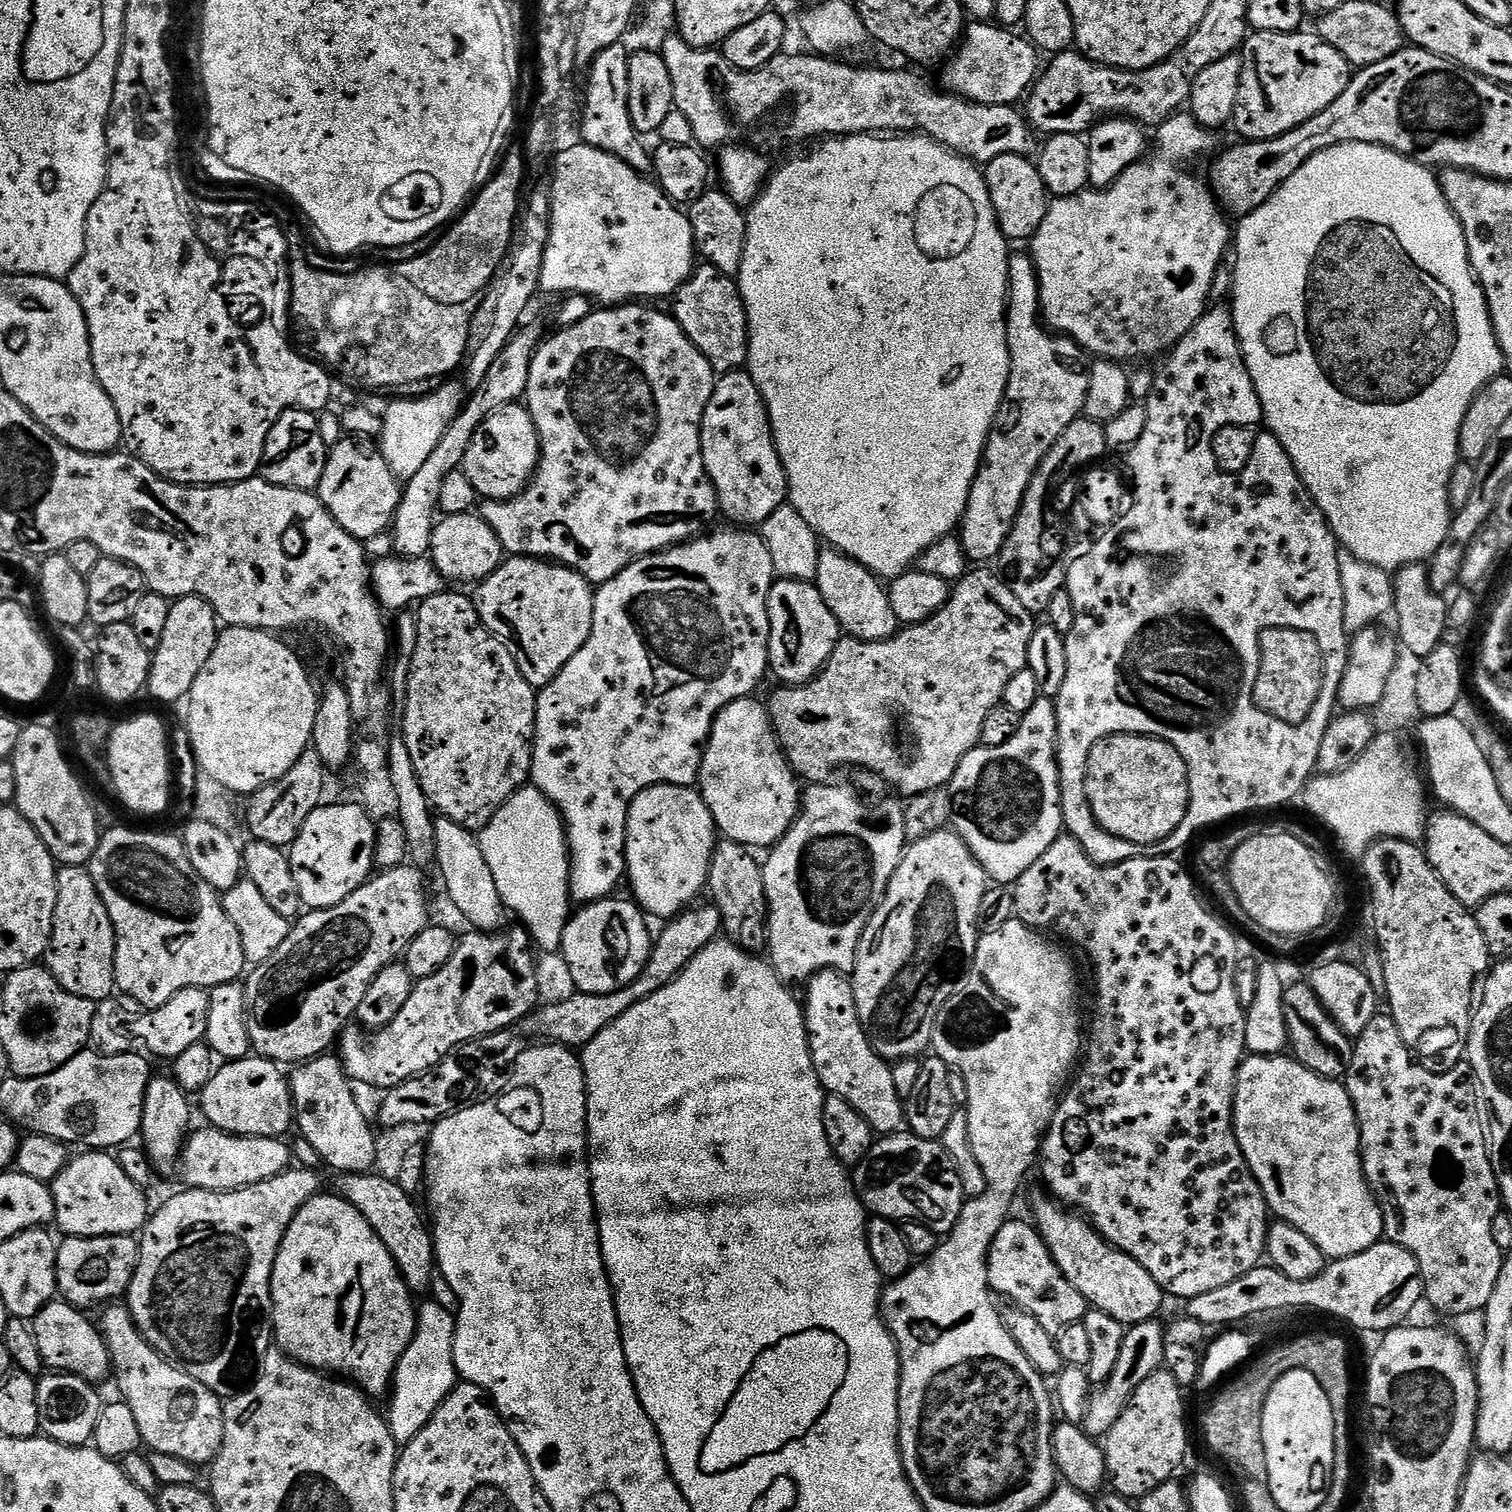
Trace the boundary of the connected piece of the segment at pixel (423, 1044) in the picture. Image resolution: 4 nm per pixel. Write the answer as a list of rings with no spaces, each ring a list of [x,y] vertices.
[[[523,926],[515,927],[499,932],[468,930],[464,937],[459,937],[454,954],[450,954],[450,962],[446,962],[442,970],[415,981],[406,1006],[402,1006],[400,1013],[387,1026],[375,1030],[365,1030],[360,1026],[345,1028],[338,1037],[338,1059],[348,1079],[357,1085],[369,1084],[372,1088],[387,1090],[419,1072],[429,1072],[452,1055],[453,1048],[463,1048],[481,1038],[495,1037],[497,1032],[511,1029],[511,1024],[512,1027],[519,1025],[537,1007],[537,957],[533,955],[531,936]]]

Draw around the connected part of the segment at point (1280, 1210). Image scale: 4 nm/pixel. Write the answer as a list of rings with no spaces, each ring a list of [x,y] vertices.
[[[1284,1054],[1278,1056],[1249,1055],[1238,1070],[1232,1125],[1236,1128],[1238,1146],[1246,1158],[1254,1178],[1260,1183],[1260,1189],[1268,1203],[1269,1213],[1273,1217],[1279,1218],[1283,1223],[1302,1230],[1302,1234],[1306,1234],[1306,1238],[1310,1238],[1310,1242],[1314,1242],[1314,1246],[1318,1246],[1318,1250],[1322,1250],[1329,1261],[1350,1258],[1354,1254],[1362,1254],[1366,1250],[1370,1250],[1370,1246],[1381,1243],[1385,1239],[1384,1208],[1381,1201],[1369,1188],[1368,1179],[1364,1177],[1364,1162],[1360,1158],[1360,1127],[1356,1121],[1356,1111],[1352,1105],[1350,1094],[1347,1087],[1340,1080],[1328,1080],[1325,1076],[1314,1074],[1309,1068],[1302,1066],[1299,1060],[1289,1058]]]

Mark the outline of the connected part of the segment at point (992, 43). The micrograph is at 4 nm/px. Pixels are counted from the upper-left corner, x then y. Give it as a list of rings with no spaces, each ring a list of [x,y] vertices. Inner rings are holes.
[[[992,22],[969,23],[954,55],[943,65],[943,87],[953,96],[961,96],[973,104],[1015,105],[1016,99],[1031,89],[1038,76],[1037,49],[1023,35],[1016,34]]]

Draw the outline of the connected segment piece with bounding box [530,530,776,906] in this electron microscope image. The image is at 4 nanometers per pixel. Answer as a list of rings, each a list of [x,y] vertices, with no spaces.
[[[732,530],[736,532],[712,532],[701,534],[694,540],[685,540],[683,544],[676,544],[673,548],[665,548],[662,552],[656,552],[652,556],[643,556],[641,560],[634,561],[630,566],[626,566],[626,570],[622,570],[614,578],[610,578],[604,584],[599,585],[595,589],[594,595],[594,618],[592,619],[592,629],[590,630],[590,638],[586,638],[586,642],[582,646],[582,650],[578,650],[578,654],[574,654],[574,658],[570,658],[570,662],[566,662],[566,666],[562,666],[562,670],[545,688],[539,689],[536,693],[536,736],[532,740],[532,774],[530,777],[531,787],[537,788],[544,797],[558,811],[561,818],[564,819],[564,832],[568,836],[568,858],[572,861],[570,866],[570,882],[568,883],[568,894],[571,903],[576,906],[585,904],[593,904],[599,900],[609,899],[613,895],[612,892],[626,876],[626,865],[624,863],[624,843],[626,842],[626,822],[628,821],[628,811],[634,802],[636,795],[642,790],[652,788],[656,784],[677,784],[683,788],[695,785],[700,779],[700,767],[702,766],[702,758],[704,757],[704,745],[708,742],[708,735],[712,733],[712,727],[716,721],[716,715],[726,706],[730,706],[736,700],[743,700],[751,697],[752,692],[760,684],[760,679],[769,671],[768,661],[768,639],[771,637],[771,626],[767,616],[767,600],[770,590],[776,576],[775,568],[771,562],[770,552],[767,549],[766,542],[760,534],[752,530]]]

